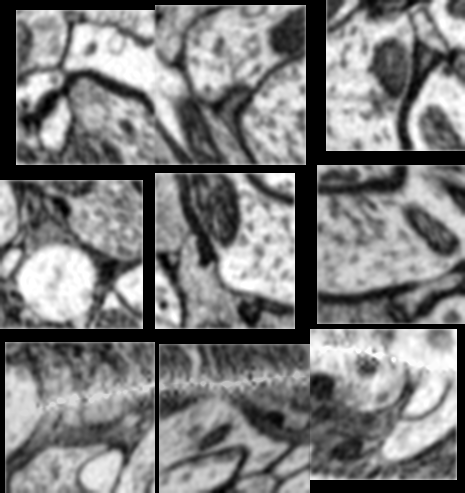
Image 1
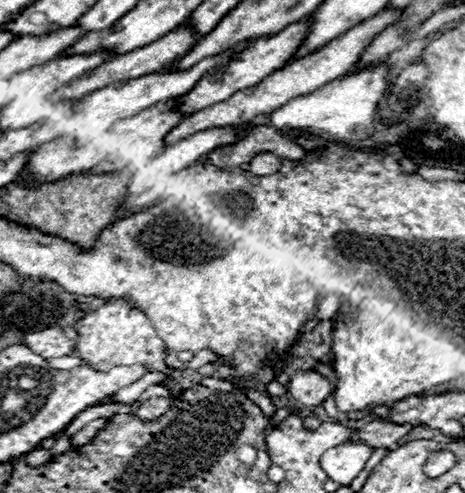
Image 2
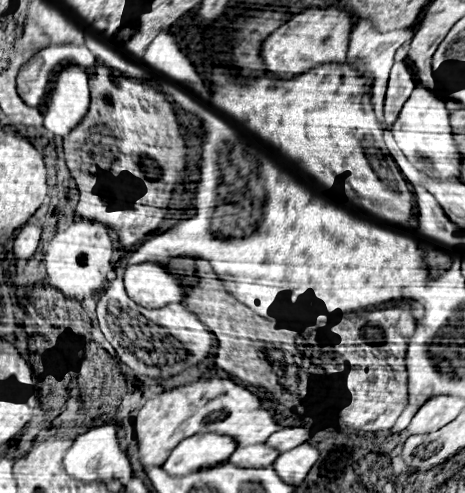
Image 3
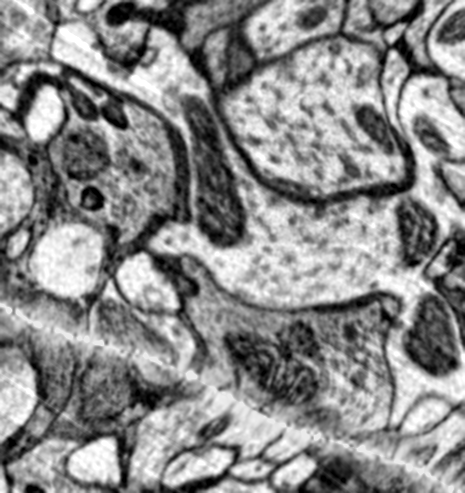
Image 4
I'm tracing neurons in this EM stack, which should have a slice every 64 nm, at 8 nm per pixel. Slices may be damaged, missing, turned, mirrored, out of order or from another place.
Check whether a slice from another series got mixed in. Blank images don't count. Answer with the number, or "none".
2

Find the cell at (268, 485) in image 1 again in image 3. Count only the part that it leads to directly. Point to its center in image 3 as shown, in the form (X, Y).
(260, 456)

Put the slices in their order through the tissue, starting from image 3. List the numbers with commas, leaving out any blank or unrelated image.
3, 4, 1

